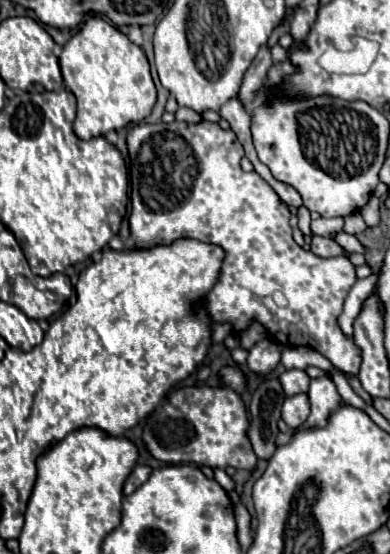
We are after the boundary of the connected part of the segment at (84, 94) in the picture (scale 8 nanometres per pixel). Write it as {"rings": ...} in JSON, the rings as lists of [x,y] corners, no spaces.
{"rings":[[[90,17],[84,21],[80,31],[64,45],[60,53],[60,69],[66,87],[74,93],[78,101],[78,111],[74,119],[74,133],[80,139],[92,139],[98,135],[106,135],[108,131],[118,131],[128,123],[138,123],[146,119],[156,103],[156,87],[150,77],[150,65],[142,47],[132,43],[122,31],[118,31],[112,23],[102,17]]]}

